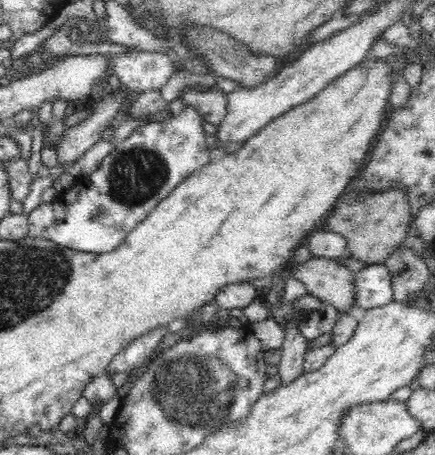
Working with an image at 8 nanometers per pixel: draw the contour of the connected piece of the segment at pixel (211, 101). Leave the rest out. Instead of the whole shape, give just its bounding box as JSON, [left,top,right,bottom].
[179,86,227,126]

